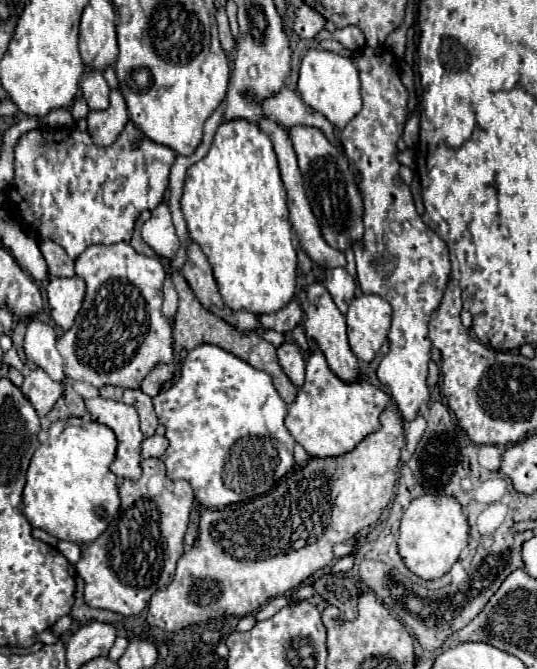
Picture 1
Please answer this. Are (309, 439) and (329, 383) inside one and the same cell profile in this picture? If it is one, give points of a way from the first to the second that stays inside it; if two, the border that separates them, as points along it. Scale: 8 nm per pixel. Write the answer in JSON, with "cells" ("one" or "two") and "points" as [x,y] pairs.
{"cells":"one","points":[[328,415]]}

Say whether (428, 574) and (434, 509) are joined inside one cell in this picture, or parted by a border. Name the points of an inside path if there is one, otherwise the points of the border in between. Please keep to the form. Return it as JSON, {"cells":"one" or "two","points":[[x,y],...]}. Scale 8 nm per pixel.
{"cells":"one","points":[[425,542]]}

